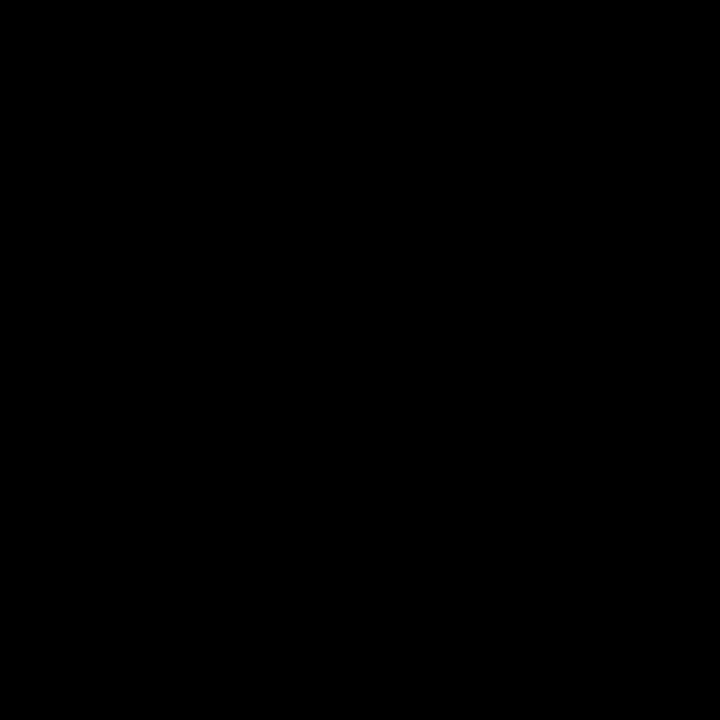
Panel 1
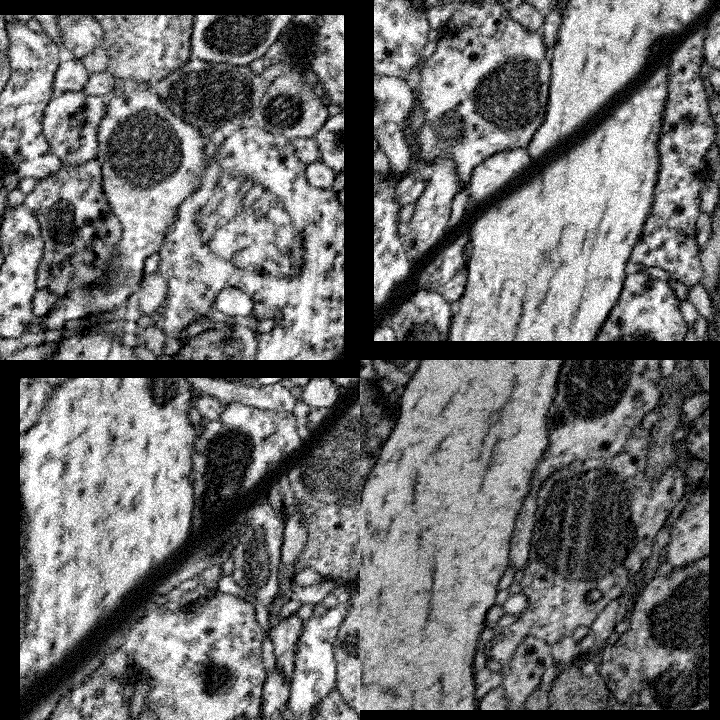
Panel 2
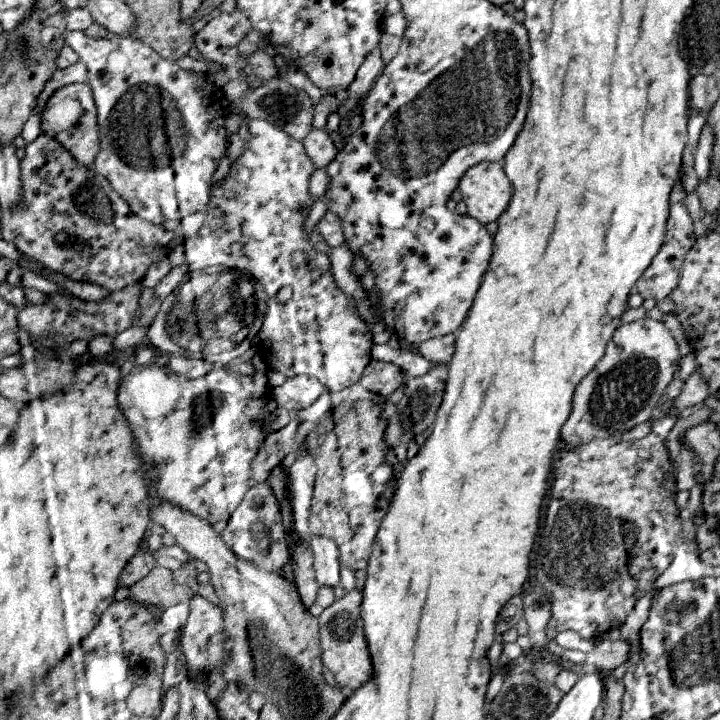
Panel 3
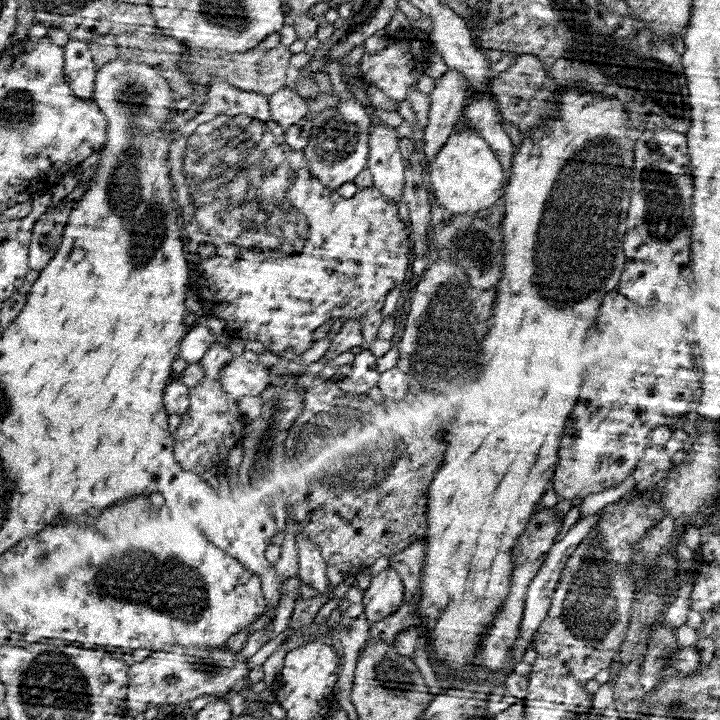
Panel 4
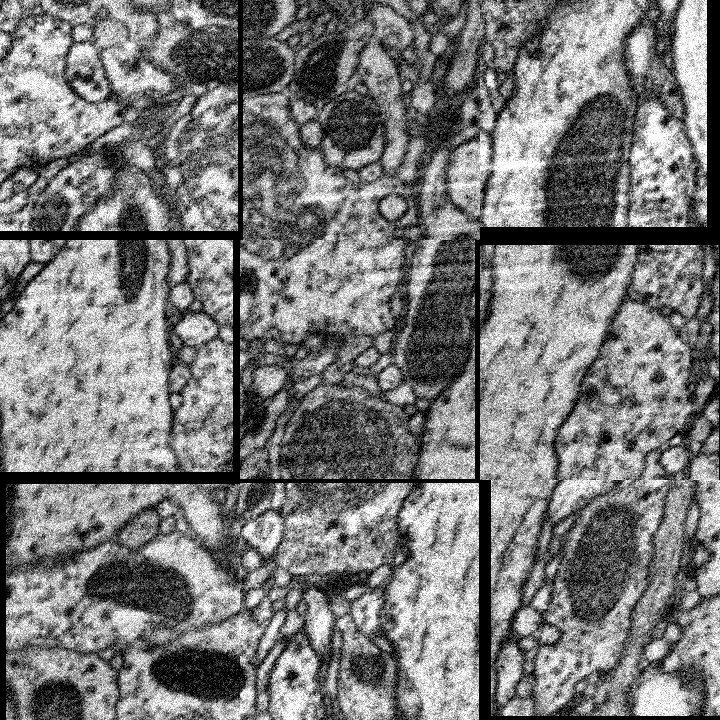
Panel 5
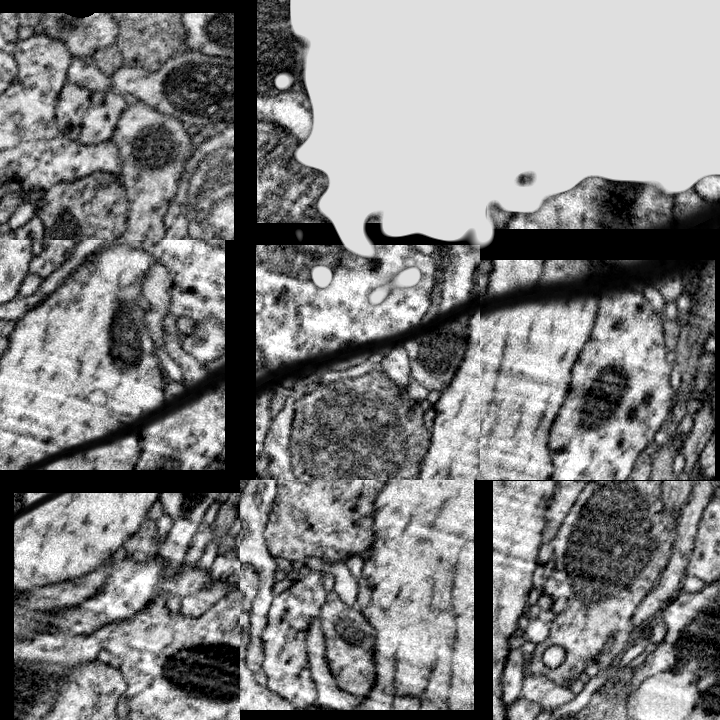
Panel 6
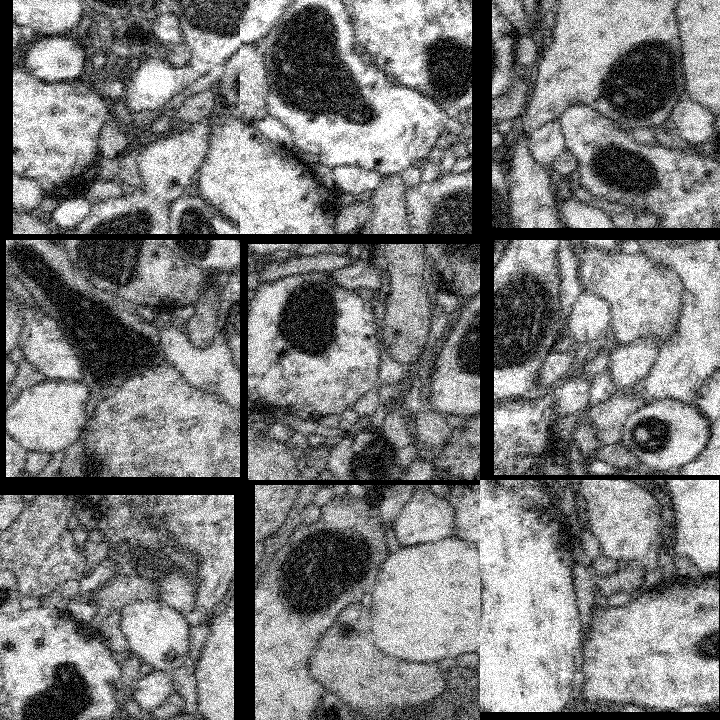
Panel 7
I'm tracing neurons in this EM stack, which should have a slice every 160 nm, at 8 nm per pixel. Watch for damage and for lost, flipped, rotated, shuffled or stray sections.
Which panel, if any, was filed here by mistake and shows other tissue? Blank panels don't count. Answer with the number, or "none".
7

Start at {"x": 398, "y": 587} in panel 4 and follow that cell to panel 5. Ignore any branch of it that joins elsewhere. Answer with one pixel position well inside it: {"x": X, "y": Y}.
{"x": 366, "y": 613}

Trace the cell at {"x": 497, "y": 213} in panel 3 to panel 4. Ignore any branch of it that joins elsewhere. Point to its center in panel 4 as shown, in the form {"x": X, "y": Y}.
{"x": 467, "y": 176}

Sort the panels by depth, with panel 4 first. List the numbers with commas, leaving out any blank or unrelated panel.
4, 5, 6, 2, 3

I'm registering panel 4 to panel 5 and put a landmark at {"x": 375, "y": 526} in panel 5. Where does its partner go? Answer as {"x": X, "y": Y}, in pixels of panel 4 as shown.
{"x": 384, "y": 520}

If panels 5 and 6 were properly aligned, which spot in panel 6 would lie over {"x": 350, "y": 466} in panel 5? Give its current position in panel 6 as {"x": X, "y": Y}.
{"x": 365, "y": 456}

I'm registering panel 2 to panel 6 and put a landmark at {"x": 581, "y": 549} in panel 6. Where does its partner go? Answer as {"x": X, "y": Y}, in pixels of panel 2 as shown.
{"x": 553, "y": 540}

